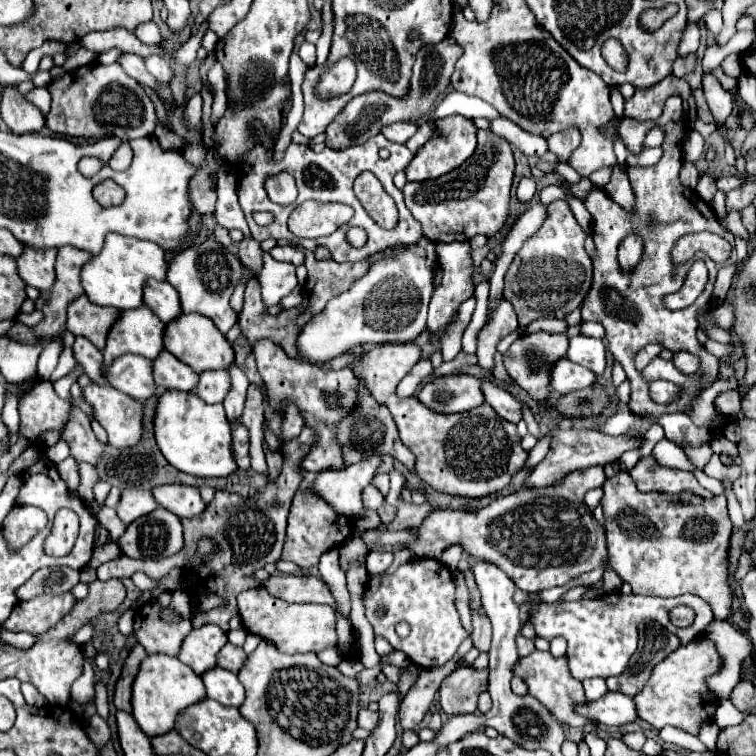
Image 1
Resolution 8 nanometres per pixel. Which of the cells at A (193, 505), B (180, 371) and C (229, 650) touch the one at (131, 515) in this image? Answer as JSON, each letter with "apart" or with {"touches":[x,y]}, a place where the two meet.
{"A":{"touches":[154,498]},"B":"apart","C":"apart"}

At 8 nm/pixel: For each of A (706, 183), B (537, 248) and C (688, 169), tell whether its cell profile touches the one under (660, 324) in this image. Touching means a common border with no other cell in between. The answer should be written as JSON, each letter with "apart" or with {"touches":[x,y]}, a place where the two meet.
{"A":{"touches":[702,199]},"B":{"touches":[591,282]},"C":{"touches":[681,182]}}

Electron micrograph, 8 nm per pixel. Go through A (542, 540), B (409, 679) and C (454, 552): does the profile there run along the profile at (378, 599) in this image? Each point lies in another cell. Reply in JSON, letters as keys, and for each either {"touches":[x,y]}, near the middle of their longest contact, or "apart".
{"A":{"touches":[428,557]},"B":{"touches":[415,664]},"C":{"touches":[444,565]}}

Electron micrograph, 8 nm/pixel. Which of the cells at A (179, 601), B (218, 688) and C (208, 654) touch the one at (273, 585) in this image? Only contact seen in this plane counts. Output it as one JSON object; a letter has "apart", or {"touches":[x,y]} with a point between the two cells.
{"A":"apart","B":"apart","C":"apart"}

